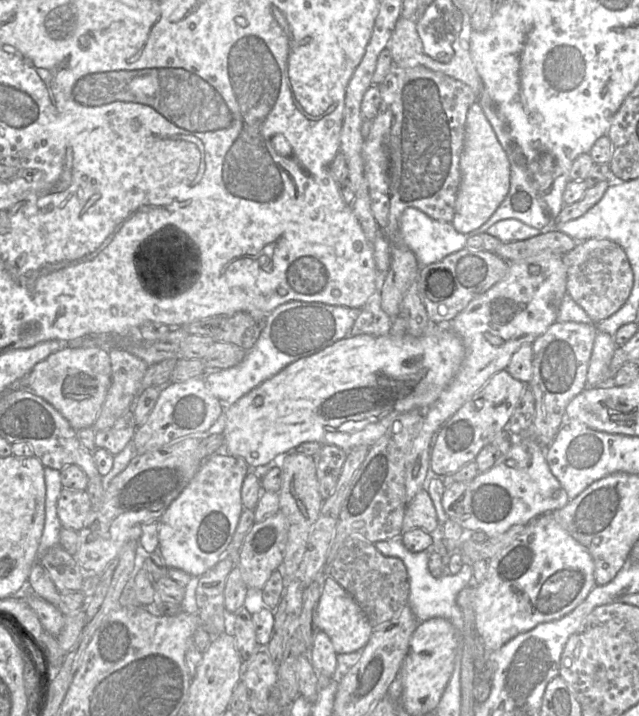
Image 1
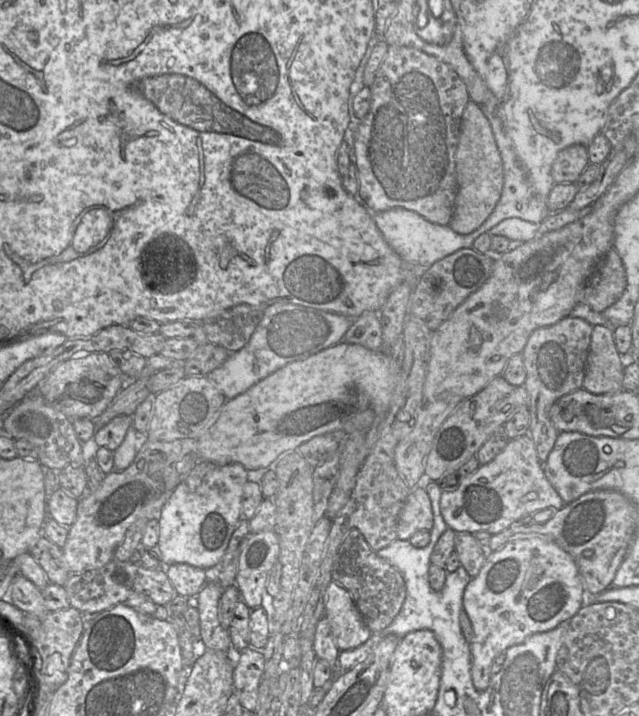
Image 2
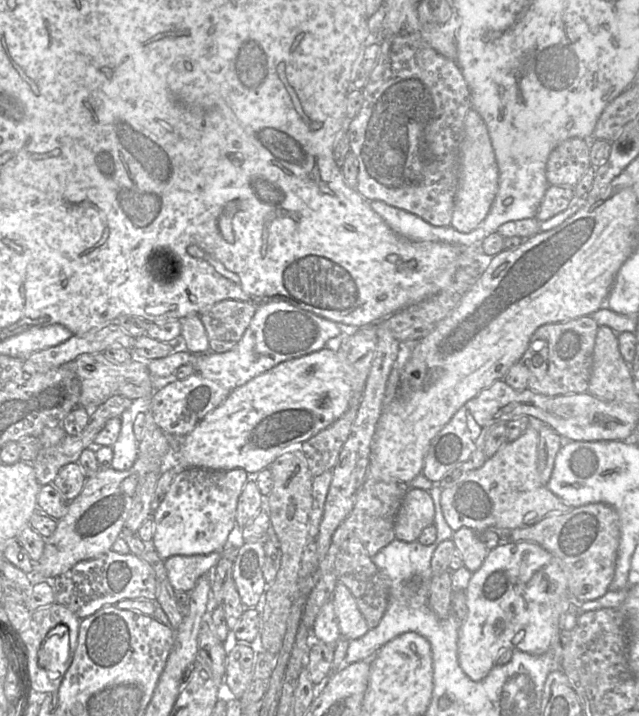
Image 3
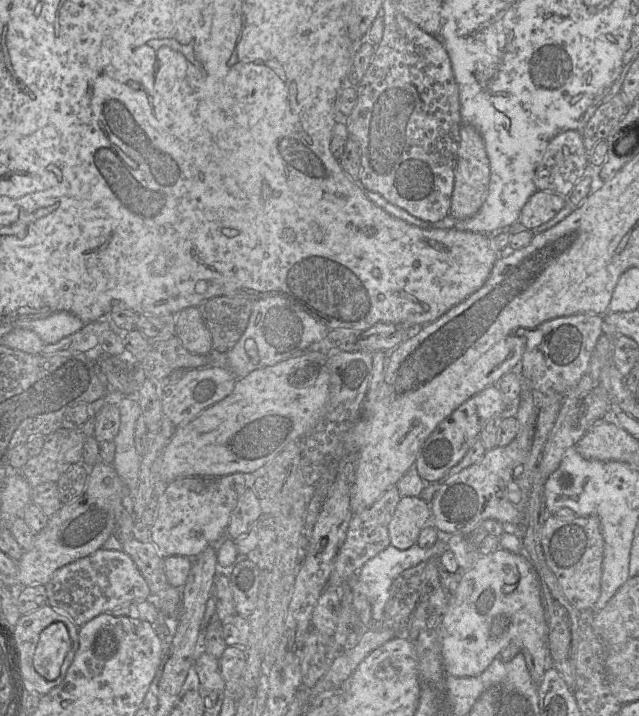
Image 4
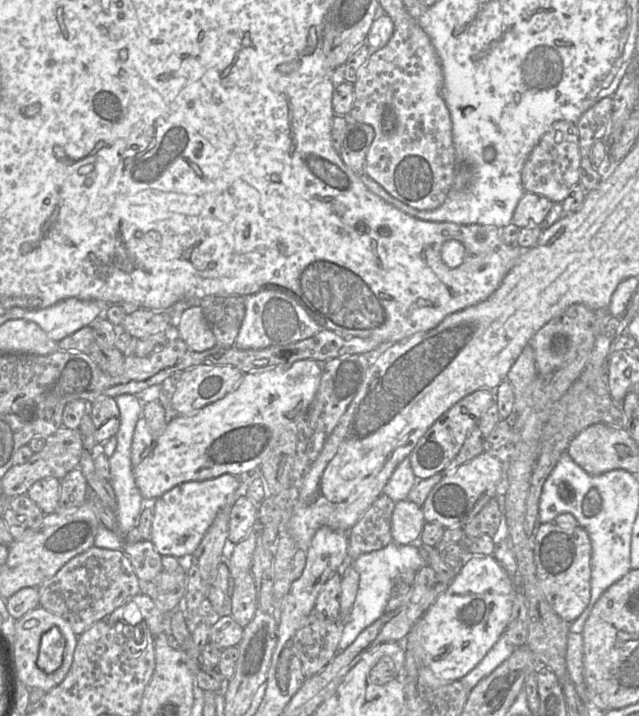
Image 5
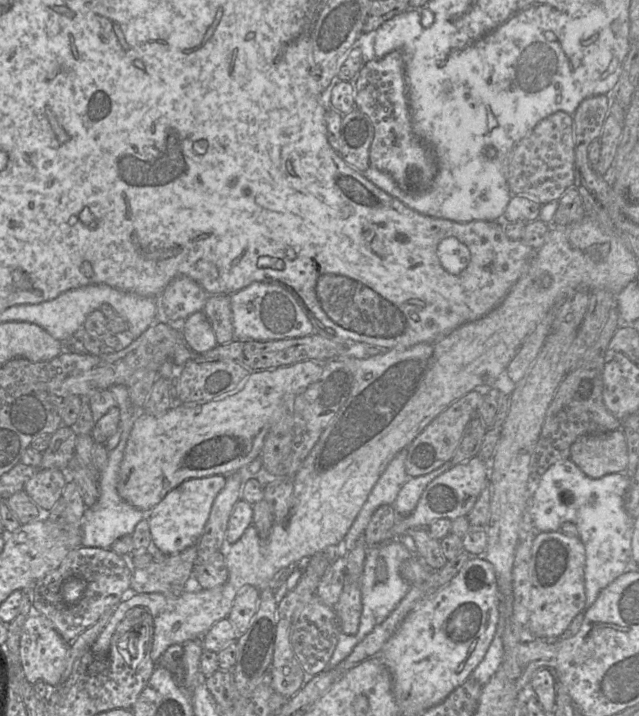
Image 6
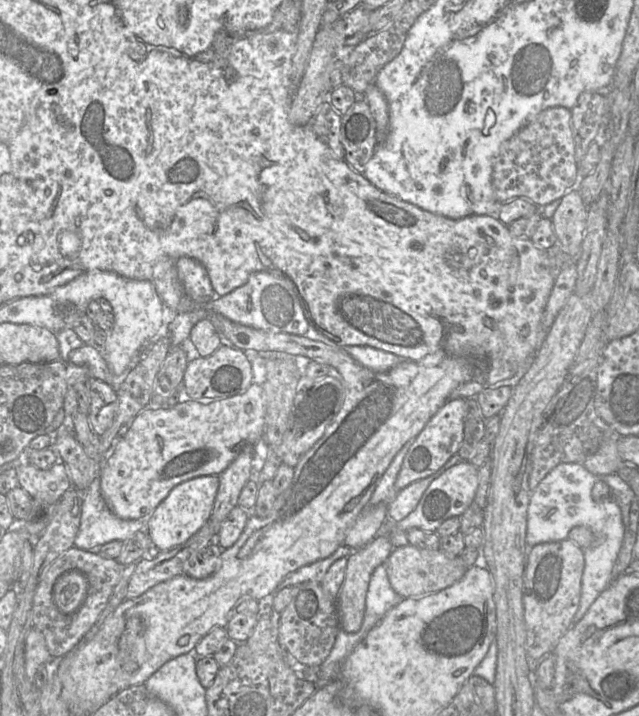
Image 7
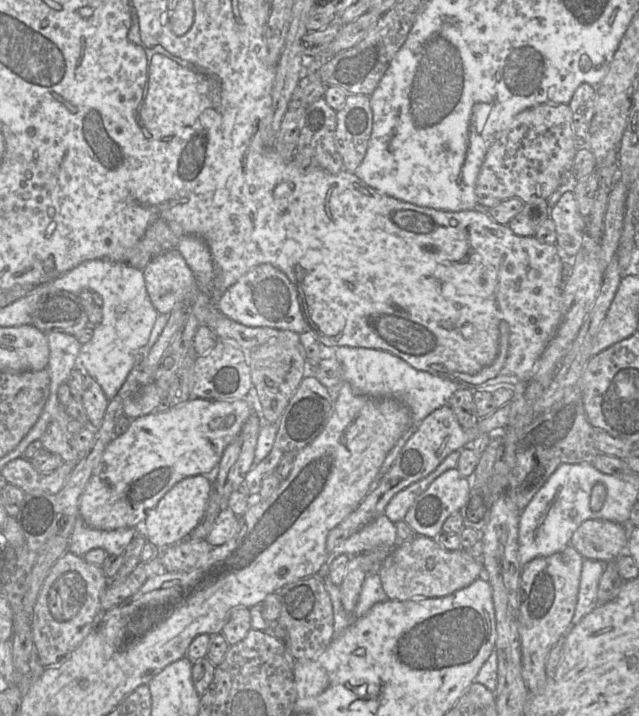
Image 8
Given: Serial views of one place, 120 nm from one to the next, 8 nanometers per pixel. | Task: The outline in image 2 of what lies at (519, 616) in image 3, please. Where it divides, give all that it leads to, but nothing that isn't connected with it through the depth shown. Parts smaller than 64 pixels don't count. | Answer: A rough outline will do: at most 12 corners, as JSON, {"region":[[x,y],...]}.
{"region":[[514,538],[462,602],[475,689],[499,654],[584,606],[574,558]]}

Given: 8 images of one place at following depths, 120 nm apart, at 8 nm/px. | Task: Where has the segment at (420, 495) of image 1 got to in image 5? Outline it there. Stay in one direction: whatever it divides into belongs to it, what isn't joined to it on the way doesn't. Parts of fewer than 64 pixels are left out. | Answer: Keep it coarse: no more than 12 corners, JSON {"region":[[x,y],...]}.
{"region":[[405,499],[392,513],[392,541],[417,543],[422,507]]}

